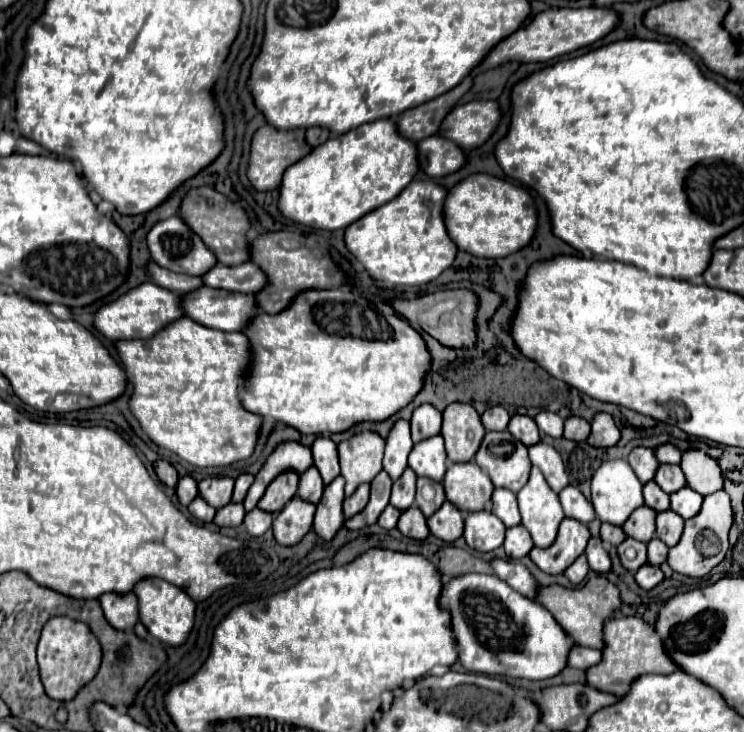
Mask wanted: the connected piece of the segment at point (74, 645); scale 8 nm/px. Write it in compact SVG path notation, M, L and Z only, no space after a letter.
M53 617L43 627L41 641L37 647L37 661L47 695L59 701L73 699L77 689L89 683L89 679L97 673L101 663L101 647L85 623L73 621L69 617Z

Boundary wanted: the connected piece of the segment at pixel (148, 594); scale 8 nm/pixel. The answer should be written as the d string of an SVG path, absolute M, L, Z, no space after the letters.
M151 577L151 579L141 579L141 583L133 587L133 593L137 595L137 601L139 601L139 621L147 627L147 631L153 637L157 637L167 645L181 645L187 639L193 627L195 601L183 589L163 579Z

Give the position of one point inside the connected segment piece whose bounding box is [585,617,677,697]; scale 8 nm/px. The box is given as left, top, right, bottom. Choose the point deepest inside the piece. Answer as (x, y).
(630, 647)

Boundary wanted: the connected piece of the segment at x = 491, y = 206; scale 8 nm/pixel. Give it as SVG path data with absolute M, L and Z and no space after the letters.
M473 173L447 191L443 221L453 243L475 257L505 257L525 247L537 227L537 209L531 195L509 181Z

